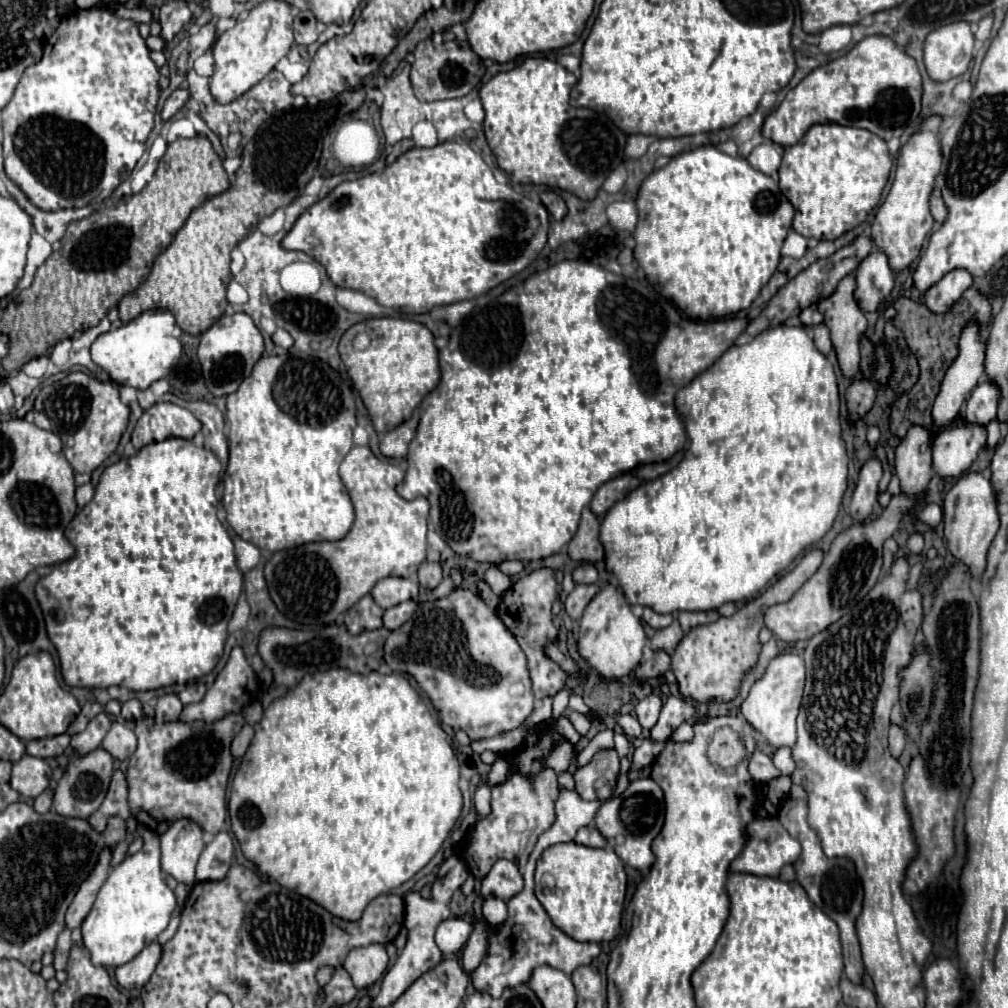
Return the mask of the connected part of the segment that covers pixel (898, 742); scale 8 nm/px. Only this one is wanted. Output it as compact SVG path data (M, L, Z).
M890 726L890 736L888 736L888 740L890 740L890 750L892 750L892 754L894 756L900 756L902 754L902 750L904 750L904 746L906 746L906 734L904 734L904 728L902 726Z

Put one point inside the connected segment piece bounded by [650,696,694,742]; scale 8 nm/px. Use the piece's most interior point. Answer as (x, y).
(676, 710)

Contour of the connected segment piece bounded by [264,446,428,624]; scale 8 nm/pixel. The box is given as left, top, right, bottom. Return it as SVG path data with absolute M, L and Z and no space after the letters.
M354 446L340 464L340 478L354 502L356 520L348 536L336 542L310 542L292 550L276 552L264 566L264 576L268 582L270 596L278 610L300 624L332 624L336 616L346 612L354 602L366 596L372 586L388 576L412 576L418 566L426 560L426 518L428 502L426 498L404 500L396 494L396 484L404 478L404 472L388 460L380 460L372 454L370 446Z

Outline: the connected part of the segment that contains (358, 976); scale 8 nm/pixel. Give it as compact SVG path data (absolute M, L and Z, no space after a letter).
M370 944L354 948L346 956L346 972L352 976L356 988L368 988L384 976L388 968L388 954L384 944Z

